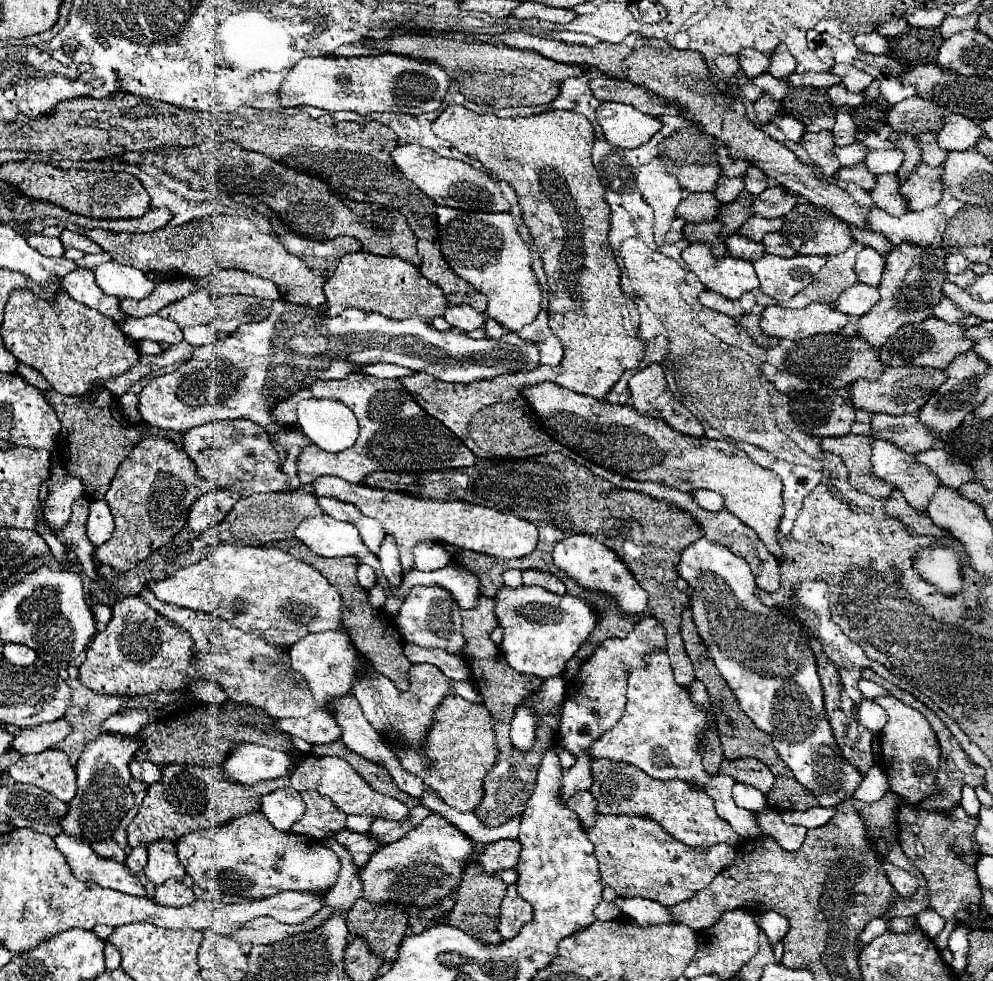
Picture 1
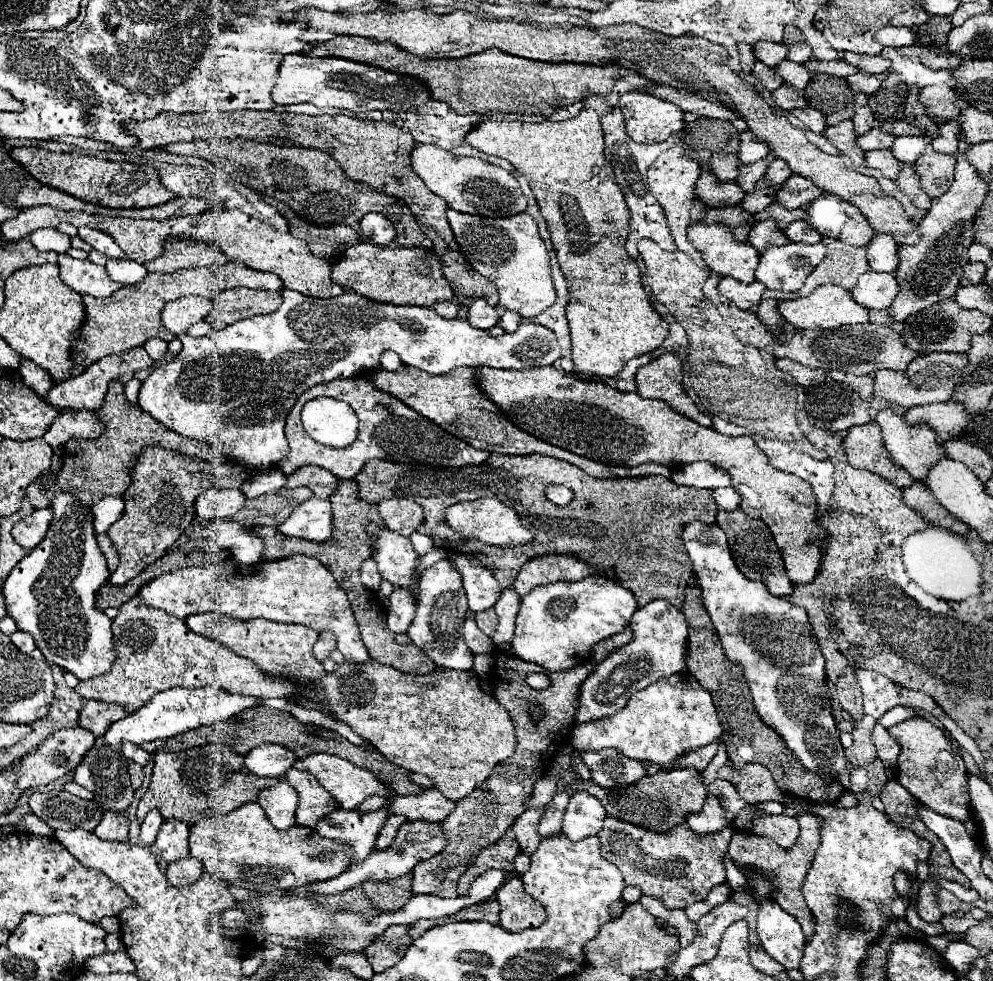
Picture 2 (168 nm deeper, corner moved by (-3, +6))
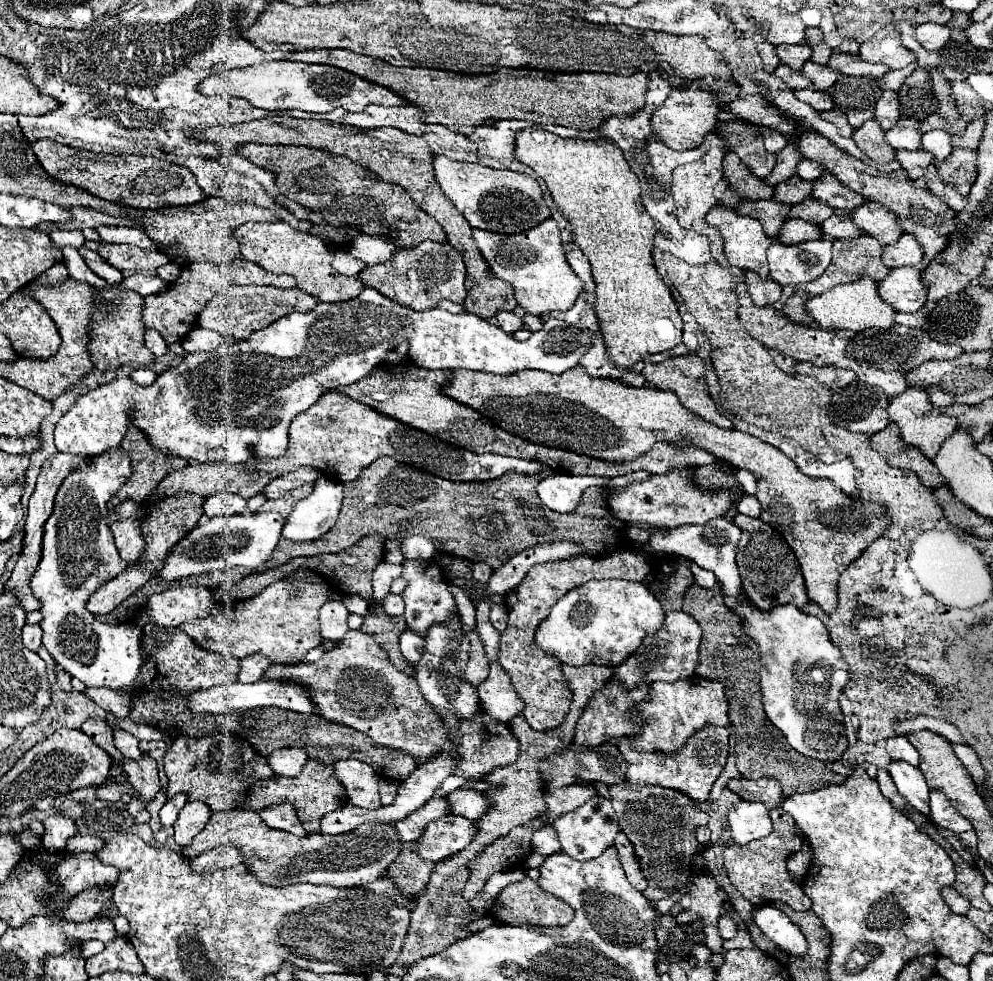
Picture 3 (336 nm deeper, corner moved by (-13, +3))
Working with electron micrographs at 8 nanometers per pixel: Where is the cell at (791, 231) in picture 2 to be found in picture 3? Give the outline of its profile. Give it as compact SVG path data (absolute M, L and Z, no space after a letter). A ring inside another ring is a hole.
M846 209L834 211L834 215L822 223L822 231L824 231L824 237L830 237L830 239L848 239L848 237L862 235L862 229L854 225L850 211Z

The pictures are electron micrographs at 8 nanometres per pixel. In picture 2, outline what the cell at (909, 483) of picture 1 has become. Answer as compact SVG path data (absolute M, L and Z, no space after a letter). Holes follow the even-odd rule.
M880 410L876 416L876 422L882 428L882 444L888 450L892 462L896 462L900 468L908 470L910 476L918 482L924 482L928 478L928 466L932 466L932 462L940 462L940 458L946 456L940 442L936 442L936 434L926 424L908 426L908 424L904 424L902 416L894 414L892 410Z

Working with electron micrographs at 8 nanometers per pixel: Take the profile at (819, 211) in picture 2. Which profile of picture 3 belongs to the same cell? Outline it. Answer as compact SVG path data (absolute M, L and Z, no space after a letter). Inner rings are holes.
M868 201L866 205L854 209L852 219L866 235L876 237L882 245L896 243L898 237L904 233L898 225L898 217L894 217L894 213L886 211L884 205L876 201Z

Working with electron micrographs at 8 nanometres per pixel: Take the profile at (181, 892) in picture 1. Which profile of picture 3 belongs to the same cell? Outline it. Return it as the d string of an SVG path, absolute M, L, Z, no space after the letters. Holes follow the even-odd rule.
M222 847L222 849L212 849L212 851L206 851L194 859L190 859L192 863L192 869L194 871L214 871L214 869L224 869L224 867L230 867L230 865L236 865L240 863L242 857L236 849L232 847Z

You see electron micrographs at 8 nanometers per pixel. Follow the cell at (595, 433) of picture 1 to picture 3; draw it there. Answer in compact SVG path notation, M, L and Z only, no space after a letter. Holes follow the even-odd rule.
M576 365L560 375L546 371L492 375L484 371L454 369L452 379L442 387L442 393L476 409L500 429L526 441L570 449L604 461L632 461L646 453L656 441L668 441L666 435L690 435L690 441L696 447L714 453L716 459L754 473L758 479L756 497L762 503L760 519L784 535L802 567L810 601L820 605L826 615L832 615L838 607L840 573L890 527L886 507L862 503L860 499L844 495L842 489L836 489L828 479L804 477L780 449L774 449L748 433L716 427L688 411L672 391L630 387L614 379L590 377Z

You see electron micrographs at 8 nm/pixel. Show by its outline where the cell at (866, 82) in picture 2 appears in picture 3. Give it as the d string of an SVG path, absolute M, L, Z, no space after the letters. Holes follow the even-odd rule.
M912 63L912 65L908 65L906 69L890 71L888 75L884 75L884 77L878 79L878 85L880 85L882 89L894 89L894 91L898 91L898 89L904 85L904 79L906 79L916 67L918 67L918 63Z

